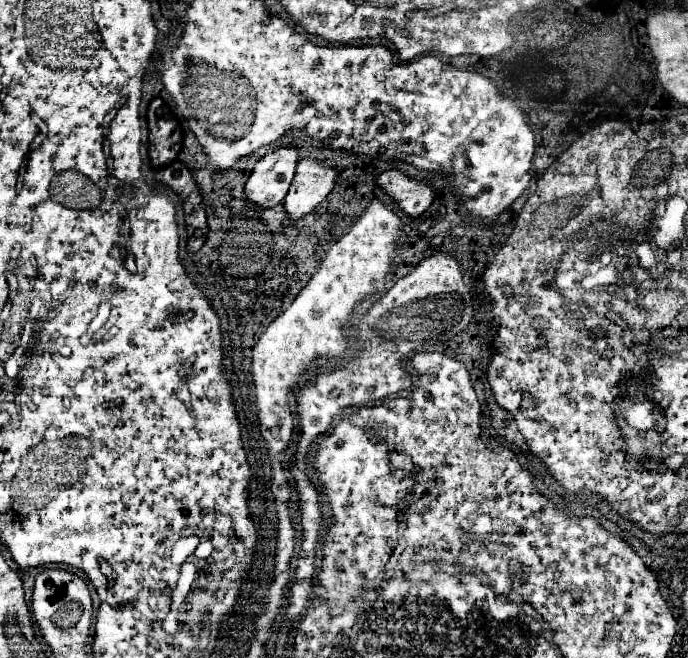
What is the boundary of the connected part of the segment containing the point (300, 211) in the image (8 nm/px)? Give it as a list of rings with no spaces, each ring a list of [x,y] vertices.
[[[311,157],[301,159],[297,165],[297,173],[291,183],[291,189],[283,201],[289,217],[299,219],[311,213],[333,189],[335,177],[337,177],[337,171],[333,165]]]

